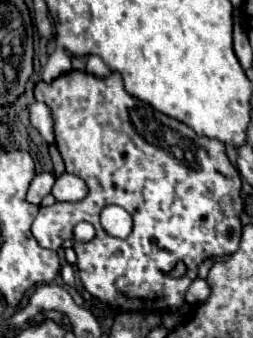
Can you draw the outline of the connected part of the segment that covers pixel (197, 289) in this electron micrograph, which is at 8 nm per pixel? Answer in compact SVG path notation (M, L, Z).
M196 279L196 281L190 285L188 293L186 293L186 301L188 301L188 305L196 307L196 303L202 303L208 295L210 295L208 283L206 283L204 279Z

